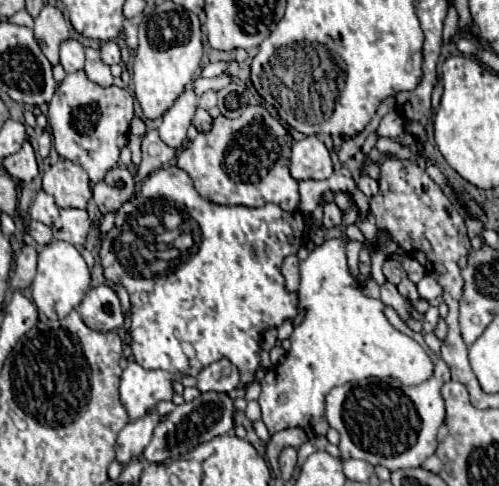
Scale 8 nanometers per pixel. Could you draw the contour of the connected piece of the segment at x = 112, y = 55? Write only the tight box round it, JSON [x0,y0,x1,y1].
[100,42,120,64]

